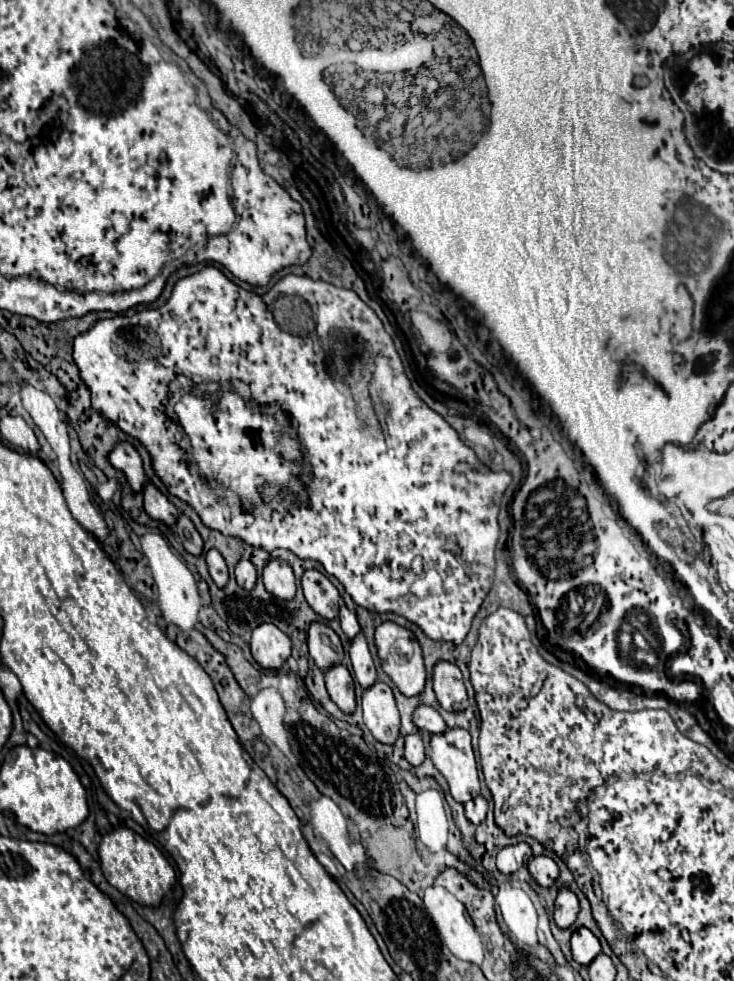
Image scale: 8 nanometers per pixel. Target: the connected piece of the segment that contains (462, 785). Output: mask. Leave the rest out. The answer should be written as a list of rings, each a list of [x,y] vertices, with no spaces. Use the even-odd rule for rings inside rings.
[[[447,728],[439,736],[431,734],[431,760],[449,782],[449,792],[457,802],[465,804],[479,794],[477,762],[469,730]]]

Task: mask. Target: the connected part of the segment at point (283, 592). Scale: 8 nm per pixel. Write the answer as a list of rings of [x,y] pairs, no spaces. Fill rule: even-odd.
[[[273,558],[263,568],[263,582],[267,592],[281,600],[289,600],[295,596],[295,574],[291,566],[283,558]]]

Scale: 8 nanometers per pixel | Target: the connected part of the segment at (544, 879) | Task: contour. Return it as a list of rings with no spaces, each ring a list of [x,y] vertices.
[[[539,854],[529,860],[529,872],[541,886],[553,886],[553,882],[559,876],[559,866],[555,864],[553,858]]]

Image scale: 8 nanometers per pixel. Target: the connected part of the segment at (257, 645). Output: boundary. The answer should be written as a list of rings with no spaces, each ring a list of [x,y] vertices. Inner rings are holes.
[[[261,624],[255,628],[249,646],[253,658],[263,668],[279,668],[291,656],[291,638],[275,624]]]

